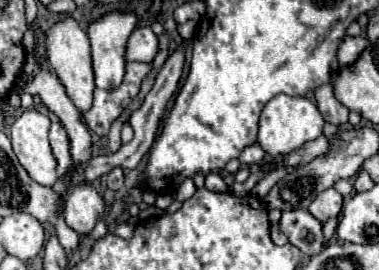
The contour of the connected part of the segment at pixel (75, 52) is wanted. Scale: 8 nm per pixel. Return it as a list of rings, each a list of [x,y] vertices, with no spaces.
[[[66,17],[64,21],[56,23],[48,29],[46,37],[46,51],[48,51],[48,63],[52,71],[58,75],[62,85],[66,87],[68,97],[74,101],[78,111],[86,113],[92,107],[92,91],[94,91],[94,73],[92,73],[92,61],[90,61],[90,43],[84,29],[74,21],[72,17]]]

